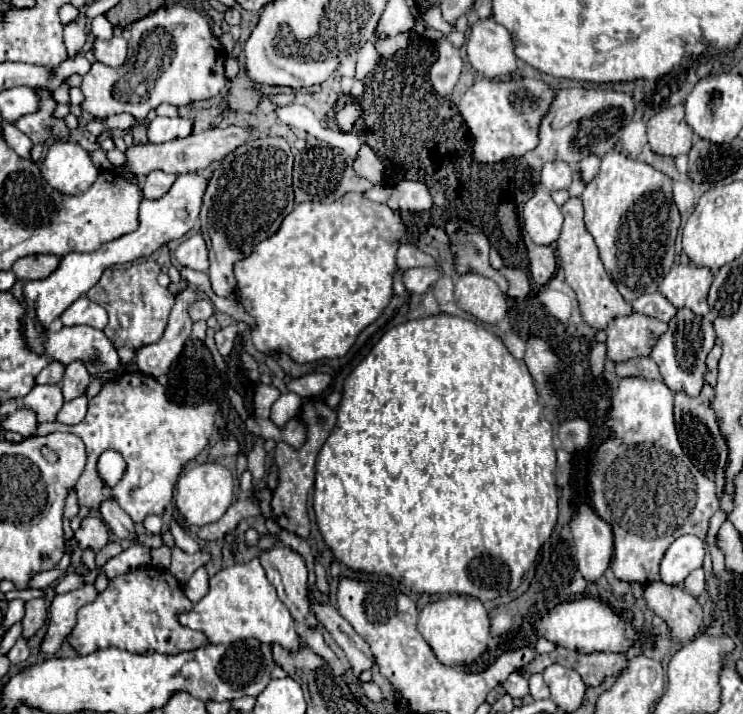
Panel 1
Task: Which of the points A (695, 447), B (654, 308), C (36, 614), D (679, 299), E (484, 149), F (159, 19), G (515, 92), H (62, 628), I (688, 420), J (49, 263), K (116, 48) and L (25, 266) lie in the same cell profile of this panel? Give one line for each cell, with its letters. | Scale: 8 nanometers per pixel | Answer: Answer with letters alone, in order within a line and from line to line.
A I
B
C
D
E G
F
H
J L
K

